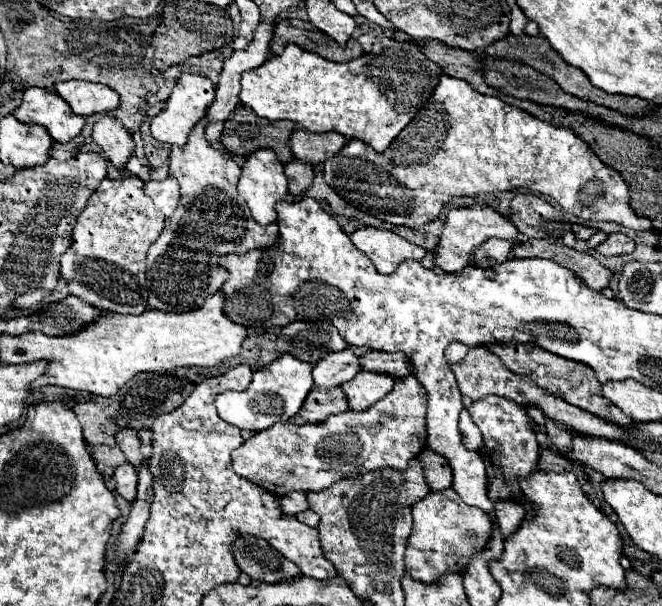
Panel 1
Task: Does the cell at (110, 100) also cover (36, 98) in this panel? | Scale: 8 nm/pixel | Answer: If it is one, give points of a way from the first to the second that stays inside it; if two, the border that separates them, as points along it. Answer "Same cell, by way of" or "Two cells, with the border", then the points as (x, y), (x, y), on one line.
Two cells, with the border (53, 89), (70, 105), (71, 110), (76, 115), (86, 118)

